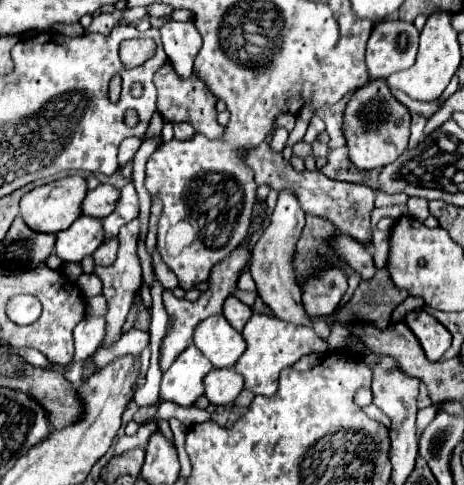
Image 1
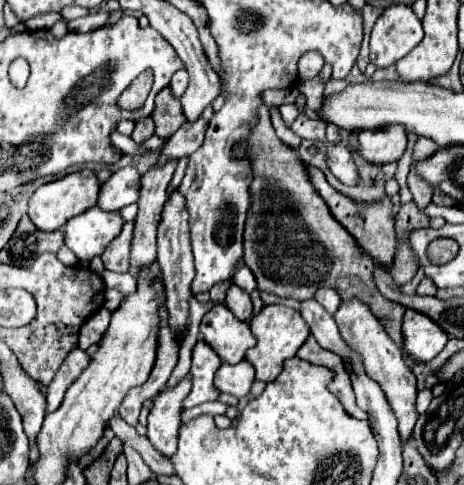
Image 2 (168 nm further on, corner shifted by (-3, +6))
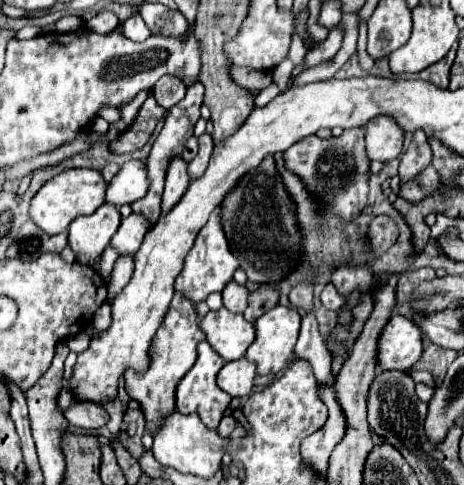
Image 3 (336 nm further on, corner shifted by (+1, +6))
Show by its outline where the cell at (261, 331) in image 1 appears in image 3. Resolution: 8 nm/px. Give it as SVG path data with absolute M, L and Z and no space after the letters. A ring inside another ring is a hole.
M278 304L266 314L262 314L254 326L256 326L256 340L250 344L246 358L256 364L258 368L256 372L260 376L266 376L266 374L278 374L284 368L288 368L294 360L294 344L300 332L300 314L296 312L296 308L286 308Z

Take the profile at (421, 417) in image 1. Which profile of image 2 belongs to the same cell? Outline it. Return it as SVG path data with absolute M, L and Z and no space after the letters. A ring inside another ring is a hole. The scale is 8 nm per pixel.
M418 390L418 396L416 396L416 410L418 414L424 414L432 402L432 392L430 390Z

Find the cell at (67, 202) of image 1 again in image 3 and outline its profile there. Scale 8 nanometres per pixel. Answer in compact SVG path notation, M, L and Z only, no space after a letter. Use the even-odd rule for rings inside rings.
M90 168L64 170L58 176L54 176L50 182L46 182L36 192L36 196L30 202L30 218L46 234L50 234L50 236L60 234L60 232L64 232L68 228L68 224L76 216L92 214L98 206L102 206L104 190L106 190L106 182L104 182L104 178L102 178L102 174L98 170L90 170Z

